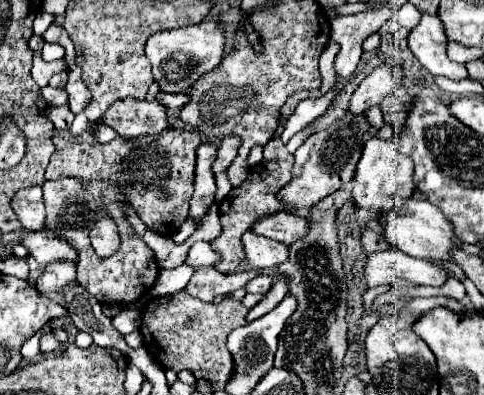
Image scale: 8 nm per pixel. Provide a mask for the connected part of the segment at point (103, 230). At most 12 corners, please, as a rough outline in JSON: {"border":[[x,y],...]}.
{"border":[[99,212],[89,238],[99,256],[115,254],[121,244],[115,220]]}

